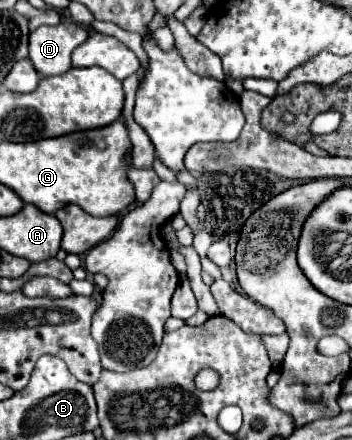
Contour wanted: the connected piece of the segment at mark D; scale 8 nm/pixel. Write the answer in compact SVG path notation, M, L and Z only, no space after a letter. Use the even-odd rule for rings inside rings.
M61 21L59 25L41 25L29 35L29 61L37 73L61 75L71 69L71 51L87 39L87 31L73 23Z

